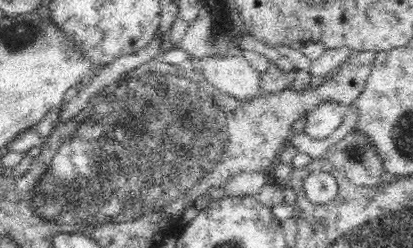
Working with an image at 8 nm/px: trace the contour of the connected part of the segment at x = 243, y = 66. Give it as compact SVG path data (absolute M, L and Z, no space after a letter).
M191 57L187 66L203 73L205 80L215 88L240 100L251 100L266 92L261 89L261 73L244 57Z

